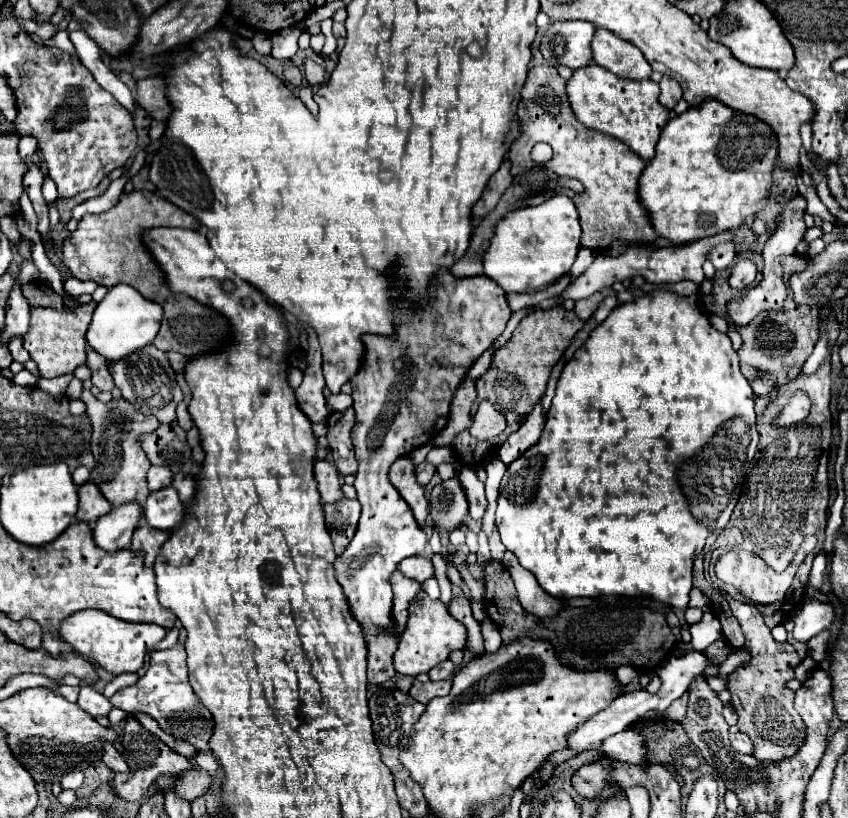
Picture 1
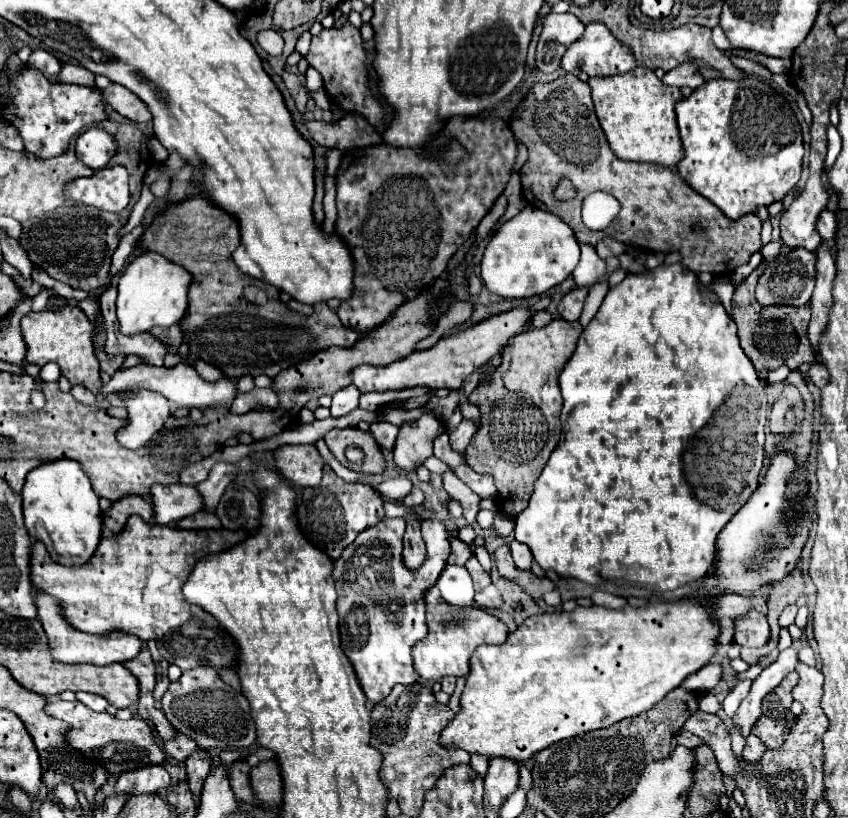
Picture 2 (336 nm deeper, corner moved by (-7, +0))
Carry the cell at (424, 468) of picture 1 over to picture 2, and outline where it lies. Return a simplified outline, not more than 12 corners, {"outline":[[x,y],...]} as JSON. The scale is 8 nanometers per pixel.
{"outline":[[463,420],[449,432],[451,448],[455,452],[467,450],[475,426]]}

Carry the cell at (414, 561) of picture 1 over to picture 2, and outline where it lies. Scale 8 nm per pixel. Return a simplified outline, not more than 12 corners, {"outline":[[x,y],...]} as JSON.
{"outline":[[449,532],[449,564],[464,566],[473,556],[470,546]]}

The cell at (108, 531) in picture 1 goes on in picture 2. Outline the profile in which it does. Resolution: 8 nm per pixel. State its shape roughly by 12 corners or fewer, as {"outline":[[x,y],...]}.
{"outline":[[153,484],[153,524],[199,512],[195,486]]}

